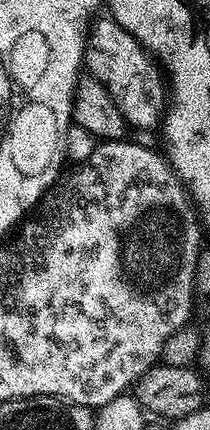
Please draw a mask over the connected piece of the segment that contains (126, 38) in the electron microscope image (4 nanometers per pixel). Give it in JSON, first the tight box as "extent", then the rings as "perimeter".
{"extent":[86,18,170,129],"perimeter":[[[111,18],[99,20],[91,25],[86,46],[87,75],[93,76],[95,80],[102,82],[102,86],[106,86],[118,110],[122,110],[122,118],[128,123],[129,129],[159,129],[170,100],[170,88],[161,65],[118,21]]]}

